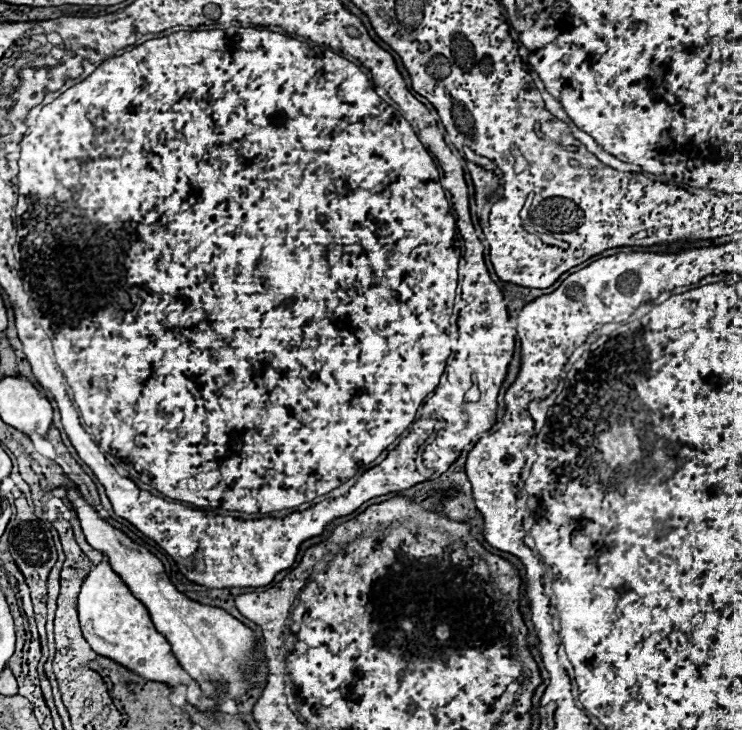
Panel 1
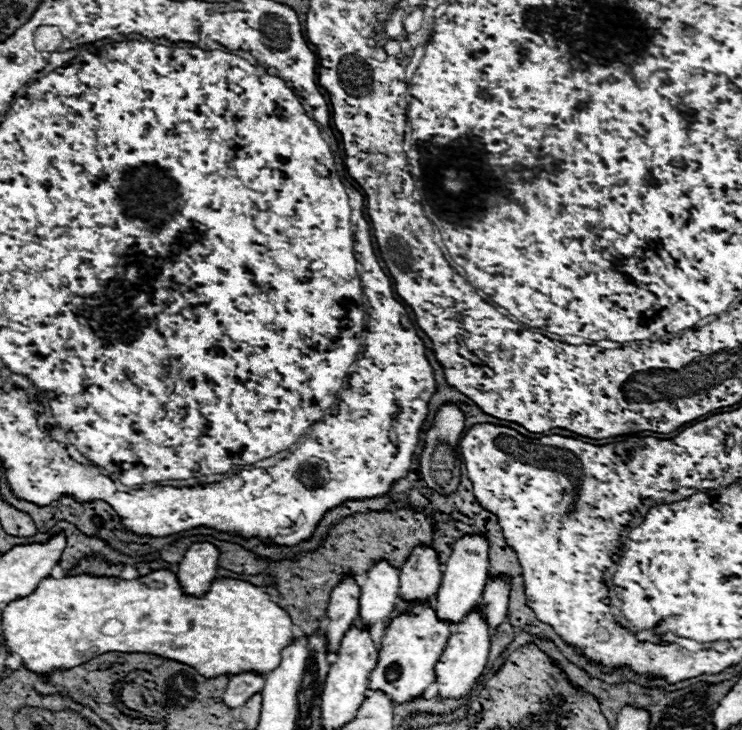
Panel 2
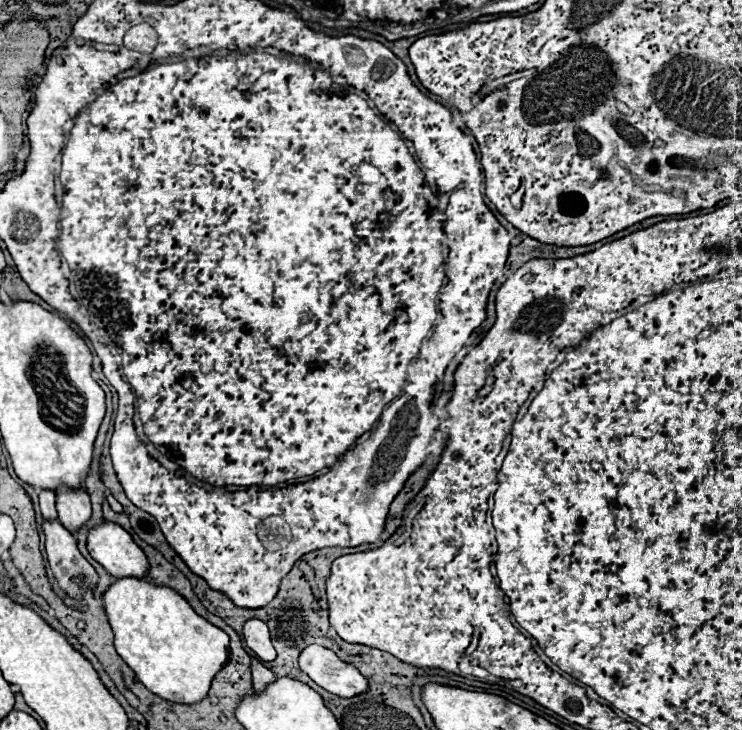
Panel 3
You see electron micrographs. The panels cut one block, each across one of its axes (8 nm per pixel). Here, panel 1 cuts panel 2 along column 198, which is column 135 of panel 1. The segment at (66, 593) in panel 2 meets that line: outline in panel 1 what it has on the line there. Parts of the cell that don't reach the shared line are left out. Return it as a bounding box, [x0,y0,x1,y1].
[78,562,218,712]

